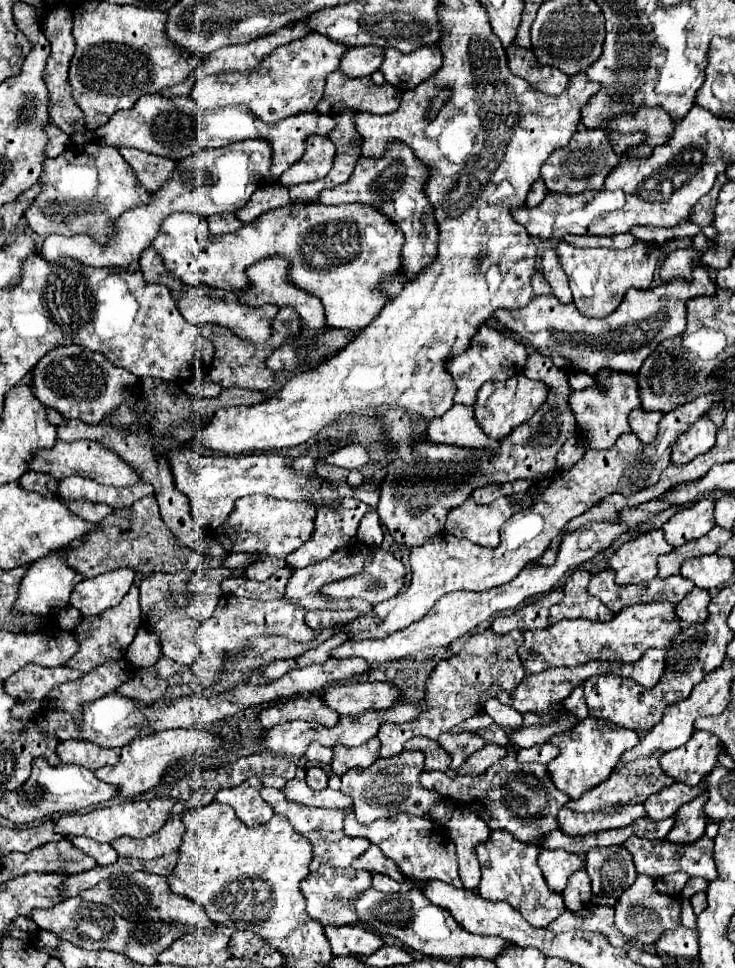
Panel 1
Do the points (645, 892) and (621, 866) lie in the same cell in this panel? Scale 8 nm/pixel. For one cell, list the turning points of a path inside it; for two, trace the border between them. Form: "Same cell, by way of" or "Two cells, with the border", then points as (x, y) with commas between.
Two cells, with the border (618, 899), (629, 886), (633, 885), (638, 874)

